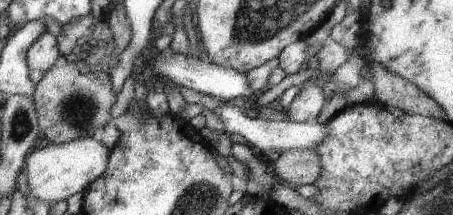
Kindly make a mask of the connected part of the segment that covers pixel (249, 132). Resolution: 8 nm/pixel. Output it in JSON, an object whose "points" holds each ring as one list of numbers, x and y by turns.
{"points":[[230,103,222,105,212,110,222,121,223,131,228,133,236,133,240,137,244,137,251,147,256,147,256,152,264,153,275,149,276,151,286,151,287,149,312,148,314,144,327,136,325,123,318,122,294,122,294,121,270,121,260,118,248,118,246,114,240,111,240,108,234,107]]}

